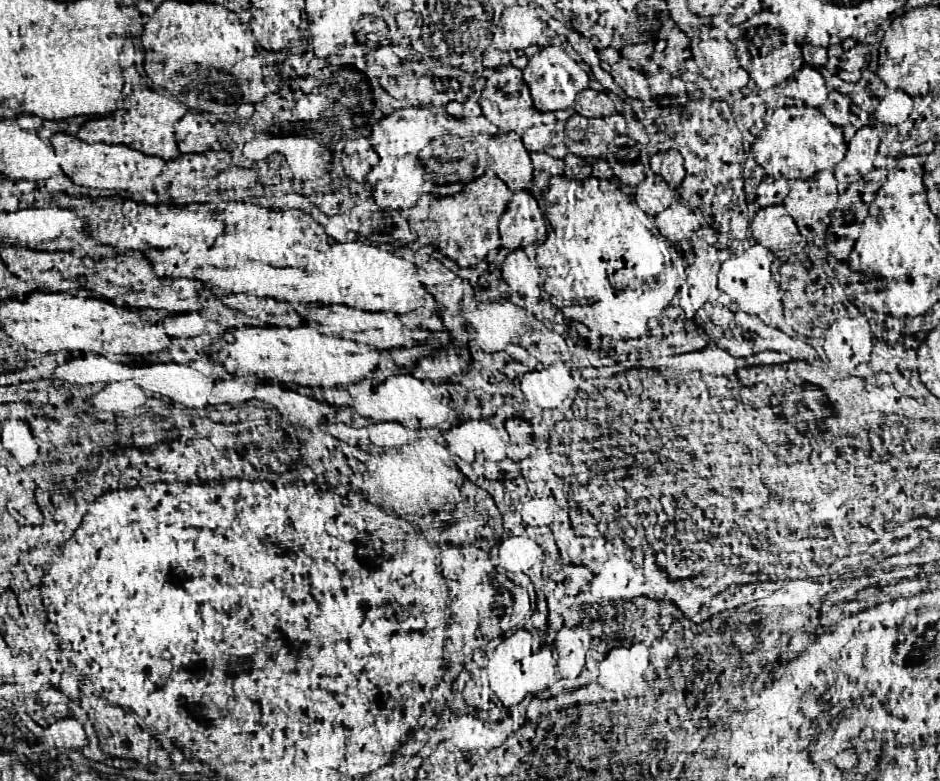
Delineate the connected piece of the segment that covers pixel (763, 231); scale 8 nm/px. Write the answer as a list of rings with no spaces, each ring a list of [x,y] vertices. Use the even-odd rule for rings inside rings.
[[[773,205],[759,209],[759,213],[753,219],[751,231],[753,231],[753,239],[761,247],[769,251],[781,251],[795,239],[797,227],[787,215],[783,205]]]

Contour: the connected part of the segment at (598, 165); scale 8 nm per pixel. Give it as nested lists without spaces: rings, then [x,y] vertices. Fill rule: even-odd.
[[[603,157],[595,161],[595,165],[593,165],[593,175],[595,175],[597,179],[607,179],[607,181],[611,181],[611,179],[613,179],[611,167],[609,167],[609,163],[607,163]]]

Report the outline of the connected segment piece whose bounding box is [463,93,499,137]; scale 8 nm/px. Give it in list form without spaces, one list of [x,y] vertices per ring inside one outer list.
[[[471,93],[469,99],[463,103],[463,107],[465,107],[465,123],[467,123],[467,127],[469,127],[473,133],[477,133],[477,135],[487,135],[487,137],[493,137],[493,135],[499,133],[499,129],[497,129],[495,125],[491,125],[491,123],[483,117],[481,107],[479,107],[479,103],[477,103],[477,93]]]

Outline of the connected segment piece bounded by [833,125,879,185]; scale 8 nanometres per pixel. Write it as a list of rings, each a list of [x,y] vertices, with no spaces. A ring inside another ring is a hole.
[[[869,125],[859,127],[849,141],[847,155],[833,169],[835,179],[843,185],[859,181],[865,173],[873,169],[873,157],[877,155],[877,149],[879,149],[877,129]]]

